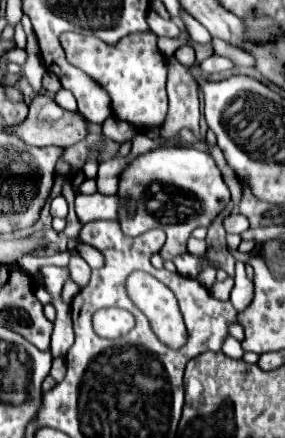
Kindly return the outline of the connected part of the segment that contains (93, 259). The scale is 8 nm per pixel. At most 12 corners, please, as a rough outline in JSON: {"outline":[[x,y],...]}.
{"outline":[[90,247],[82,249],[82,257],[92,269],[104,265],[100,251]]}

